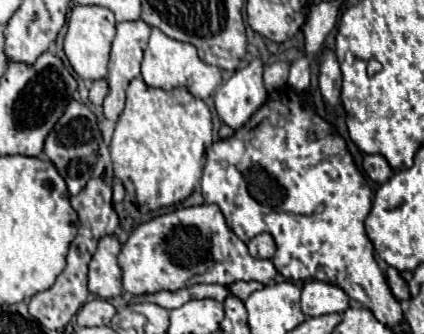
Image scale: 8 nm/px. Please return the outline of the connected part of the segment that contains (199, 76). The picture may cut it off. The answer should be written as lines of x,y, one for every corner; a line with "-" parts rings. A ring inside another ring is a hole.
152,29
148,47
144,51
142,79
148,87
162,87
162,89
186,87
194,97
208,99
214,93
214,89
222,83
222,71
214,65
206,65
204,61
200,61
194,45
176,41
168,35
164,35
160,29

